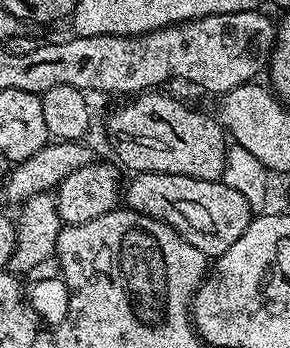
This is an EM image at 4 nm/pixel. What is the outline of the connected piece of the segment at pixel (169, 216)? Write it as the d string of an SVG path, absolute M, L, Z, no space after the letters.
M138 173L131 179L133 181L129 185L127 182L126 185L127 208L138 209L154 219L166 222L174 232L185 237L190 243L194 243L198 251L202 251L212 259L221 257L227 249L234 247L234 243L238 243L242 231L246 231L254 216L250 203L246 203L246 195L224 184L223 180L203 181L186 175L166 175L165 173Z

